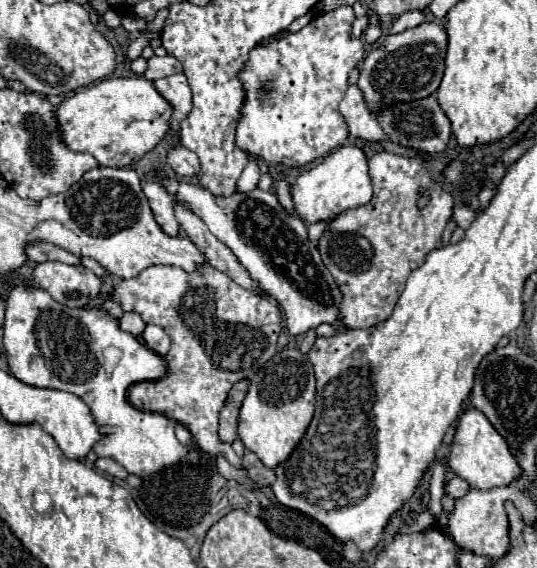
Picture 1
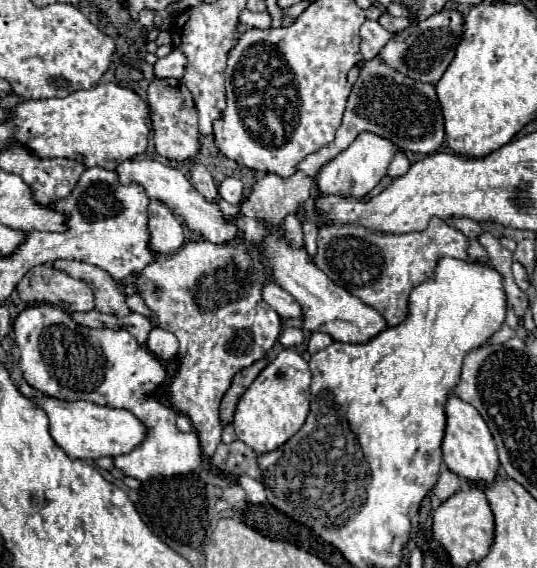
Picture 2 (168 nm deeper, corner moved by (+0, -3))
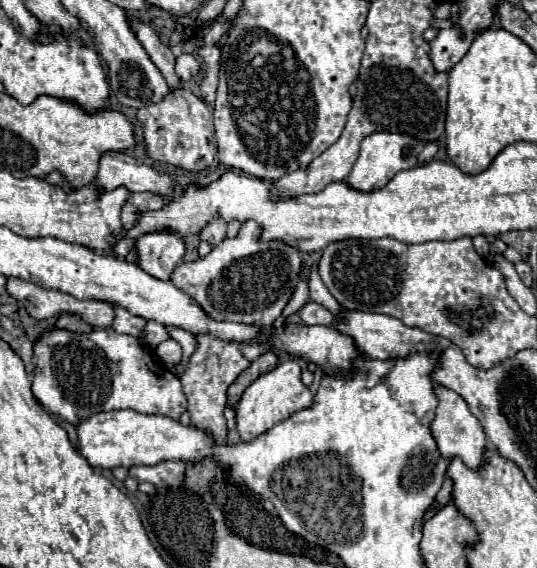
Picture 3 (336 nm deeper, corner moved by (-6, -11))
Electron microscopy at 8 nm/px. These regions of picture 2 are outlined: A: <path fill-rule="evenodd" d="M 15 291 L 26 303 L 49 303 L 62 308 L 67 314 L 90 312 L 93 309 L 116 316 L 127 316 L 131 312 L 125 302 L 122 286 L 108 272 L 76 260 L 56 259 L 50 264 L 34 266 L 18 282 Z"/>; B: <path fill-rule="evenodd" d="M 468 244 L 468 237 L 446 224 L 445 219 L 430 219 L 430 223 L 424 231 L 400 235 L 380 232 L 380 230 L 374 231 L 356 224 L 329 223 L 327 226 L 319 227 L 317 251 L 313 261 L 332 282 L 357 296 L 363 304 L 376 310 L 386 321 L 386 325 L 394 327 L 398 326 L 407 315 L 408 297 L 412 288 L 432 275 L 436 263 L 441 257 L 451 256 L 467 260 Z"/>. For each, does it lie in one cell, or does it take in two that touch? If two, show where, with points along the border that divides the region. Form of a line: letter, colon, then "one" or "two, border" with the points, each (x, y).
A: two, border (49, 264), (65, 271), (72, 277), (82, 279), (93, 291), (95, 308)
B: one

